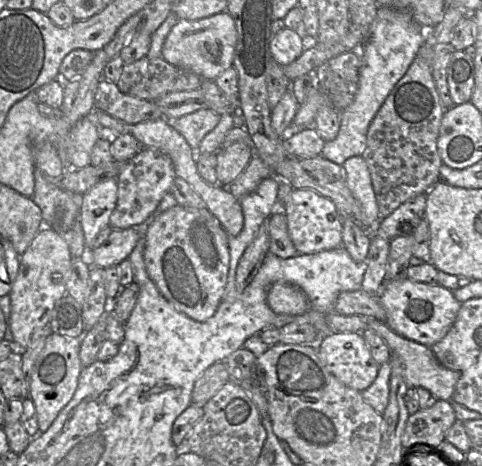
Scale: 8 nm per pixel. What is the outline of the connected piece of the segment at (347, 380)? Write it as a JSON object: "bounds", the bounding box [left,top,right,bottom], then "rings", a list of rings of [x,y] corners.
{"bounds":[317,333,380,391],"rings":[[[332,333],[327,336],[317,349],[327,369],[346,386],[357,391],[364,391],[376,379],[380,365],[372,357],[361,333]]]}

